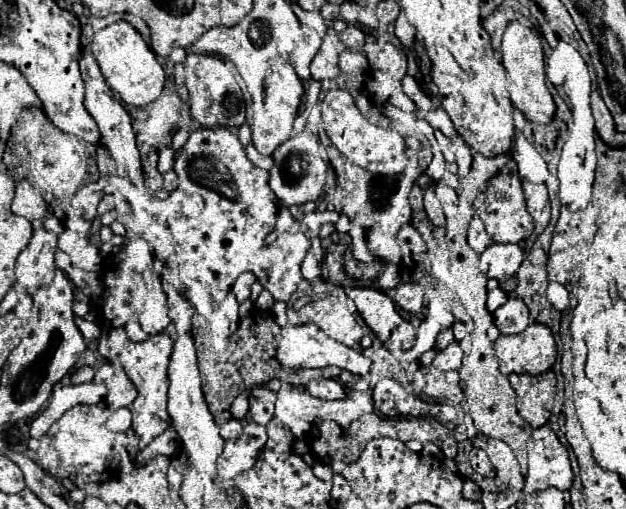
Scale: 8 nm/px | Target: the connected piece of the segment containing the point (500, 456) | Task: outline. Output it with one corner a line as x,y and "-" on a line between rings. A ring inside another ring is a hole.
473,439
475,445
483,447
491,459
491,463
497,469
497,481
501,487
509,489
509,491
521,491
523,489
523,475
519,469
519,461
513,455
513,451
509,449
507,443
503,443
501,439

